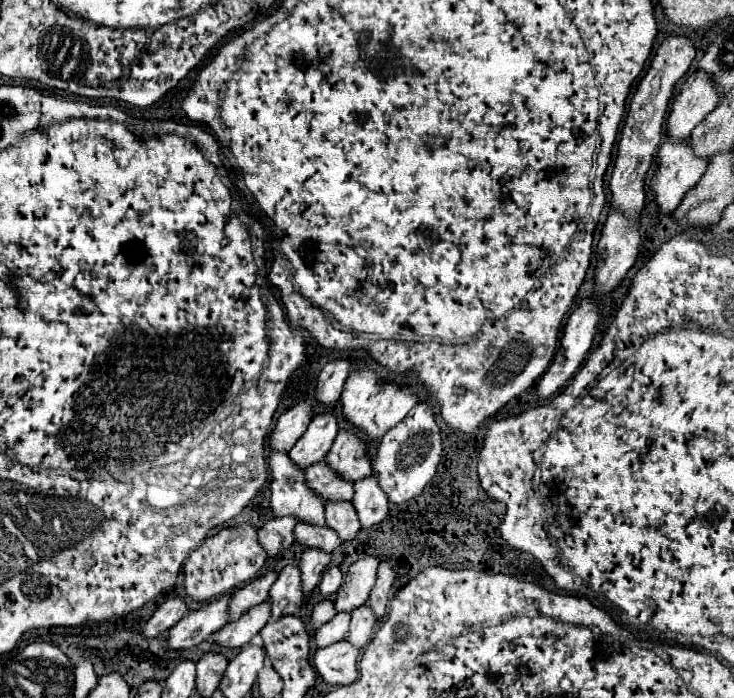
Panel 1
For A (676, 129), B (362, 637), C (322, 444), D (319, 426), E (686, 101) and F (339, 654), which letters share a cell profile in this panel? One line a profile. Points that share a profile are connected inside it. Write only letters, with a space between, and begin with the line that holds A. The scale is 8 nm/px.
A E
B
C D
F

